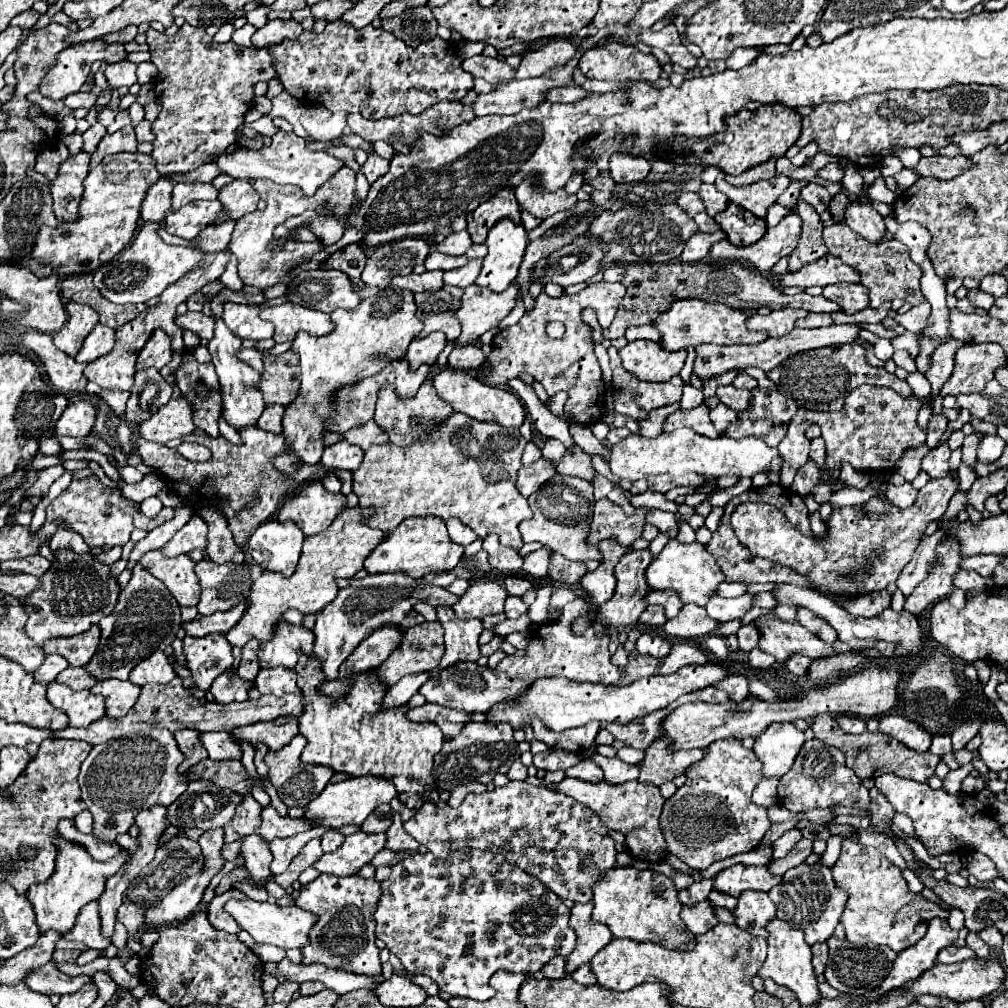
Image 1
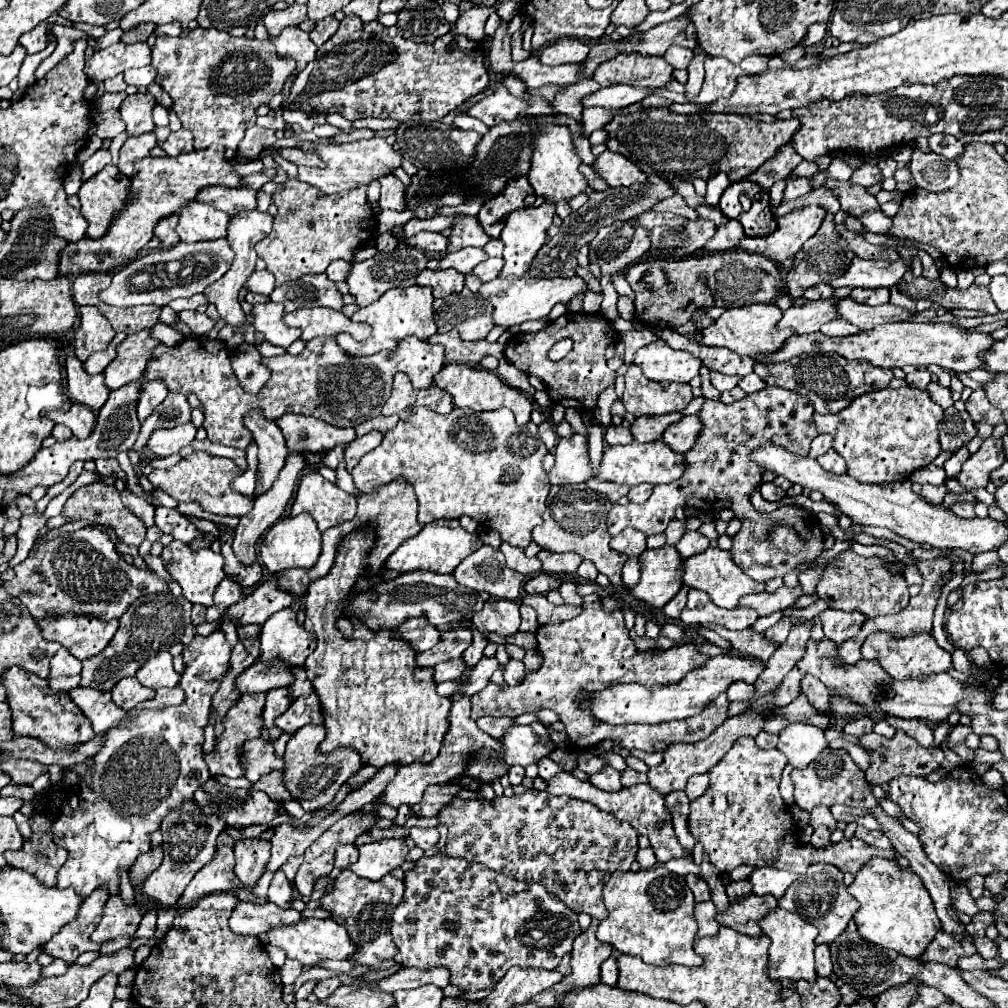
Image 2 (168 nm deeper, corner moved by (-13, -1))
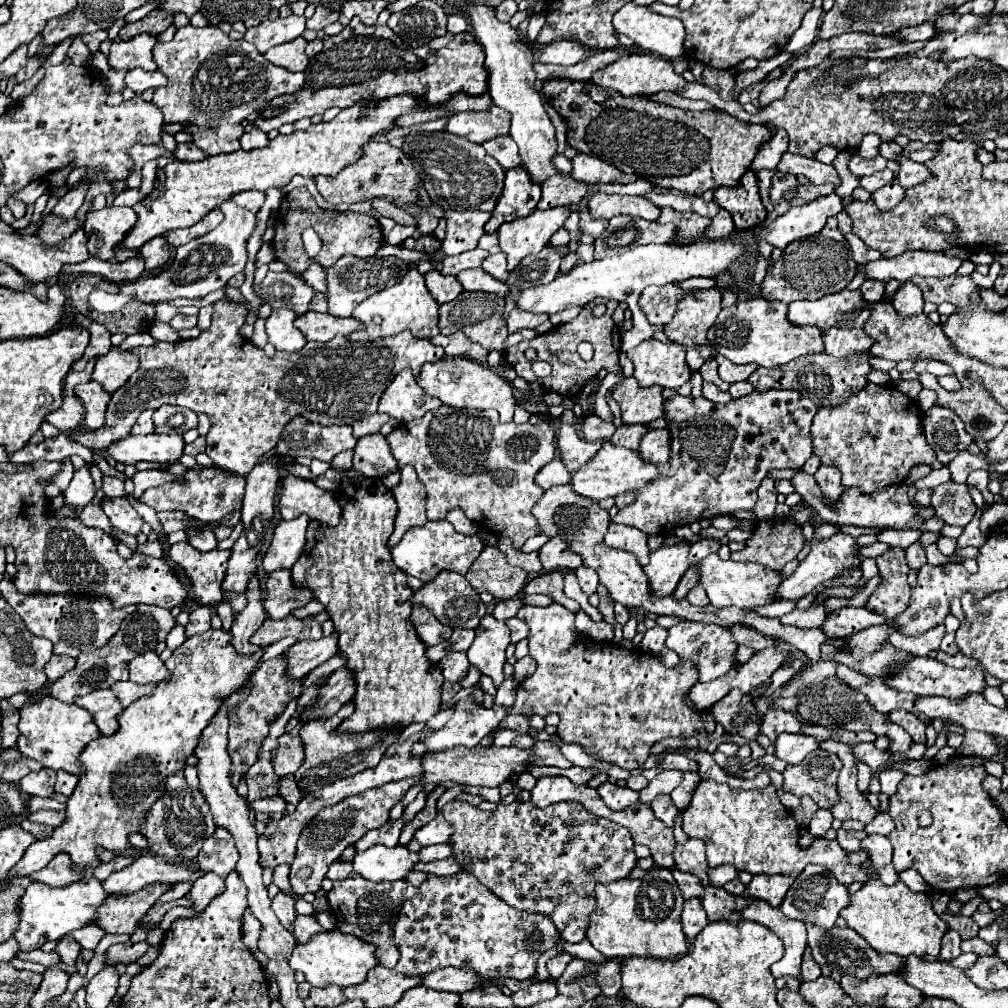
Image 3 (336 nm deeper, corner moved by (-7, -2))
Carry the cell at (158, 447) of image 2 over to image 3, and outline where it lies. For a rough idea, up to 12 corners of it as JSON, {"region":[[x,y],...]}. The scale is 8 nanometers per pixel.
{"region":[[176,434],[128,436],[106,456],[124,466],[174,464],[184,450]]}

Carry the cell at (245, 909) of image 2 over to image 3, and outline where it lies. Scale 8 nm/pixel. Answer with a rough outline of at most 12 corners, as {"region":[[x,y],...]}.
{"region":[[296,916],[294,938],[312,940],[326,932],[314,916]]}

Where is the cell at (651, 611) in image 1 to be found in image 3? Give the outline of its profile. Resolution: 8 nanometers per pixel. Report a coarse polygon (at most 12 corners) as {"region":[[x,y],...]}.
{"region":[[698,566],[682,576],[674,596],[686,598],[698,584]]}

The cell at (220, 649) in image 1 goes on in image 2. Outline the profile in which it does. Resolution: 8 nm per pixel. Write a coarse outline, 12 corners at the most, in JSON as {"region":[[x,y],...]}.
{"region":[[186,645],[180,707],[104,735],[80,809],[54,821],[57,888],[118,895],[148,835],[210,779],[230,645]]}

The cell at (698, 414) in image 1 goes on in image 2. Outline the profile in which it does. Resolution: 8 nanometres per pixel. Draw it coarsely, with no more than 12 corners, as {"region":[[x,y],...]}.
{"region":[[686,415],[664,431],[664,441],[680,453],[694,447],[702,423]]}

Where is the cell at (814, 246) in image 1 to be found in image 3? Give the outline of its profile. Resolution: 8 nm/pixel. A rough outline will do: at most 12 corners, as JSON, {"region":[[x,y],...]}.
{"region":[[830,218],[786,246],[760,286],[764,300],[840,292],[858,268]]}

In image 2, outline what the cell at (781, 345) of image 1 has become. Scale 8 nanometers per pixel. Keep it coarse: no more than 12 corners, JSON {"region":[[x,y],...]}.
{"region":[[916,315],[848,337],[792,335],[776,355],[968,373],[994,339]]}

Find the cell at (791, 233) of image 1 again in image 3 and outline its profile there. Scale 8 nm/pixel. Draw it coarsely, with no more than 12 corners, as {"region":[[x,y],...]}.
{"region":[[836,192],[790,208],[760,232],[784,250],[818,234],[830,216],[844,210]]}

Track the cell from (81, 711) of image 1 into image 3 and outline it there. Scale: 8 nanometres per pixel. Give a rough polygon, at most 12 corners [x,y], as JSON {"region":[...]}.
{"region":[[110,688],[80,696],[104,736],[118,730],[124,706]]}

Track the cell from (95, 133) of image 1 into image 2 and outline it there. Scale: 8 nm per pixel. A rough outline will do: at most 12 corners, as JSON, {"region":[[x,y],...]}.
{"region":[[106,147],[82,165],[82,179],[90,179],[104,165],[112,163]]}

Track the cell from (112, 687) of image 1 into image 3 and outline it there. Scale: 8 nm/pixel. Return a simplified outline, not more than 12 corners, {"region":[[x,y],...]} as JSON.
{"region":[[114,684],[112,692],[126,708],[134,700],[152,694],[154,684]]}

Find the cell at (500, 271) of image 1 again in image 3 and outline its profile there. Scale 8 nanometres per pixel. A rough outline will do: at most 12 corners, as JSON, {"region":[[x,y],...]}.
{"region":[[570,208],[536,210],[498,228],[514,270],[564,226]]}

